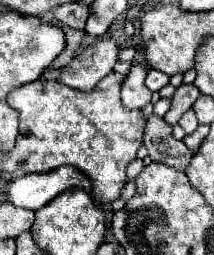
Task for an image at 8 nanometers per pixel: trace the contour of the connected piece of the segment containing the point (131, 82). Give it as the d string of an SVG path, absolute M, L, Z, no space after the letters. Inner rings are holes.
M133 66L121 88L121 100L127 110L143 110L151 102L151 92L145 88L147 66Z

